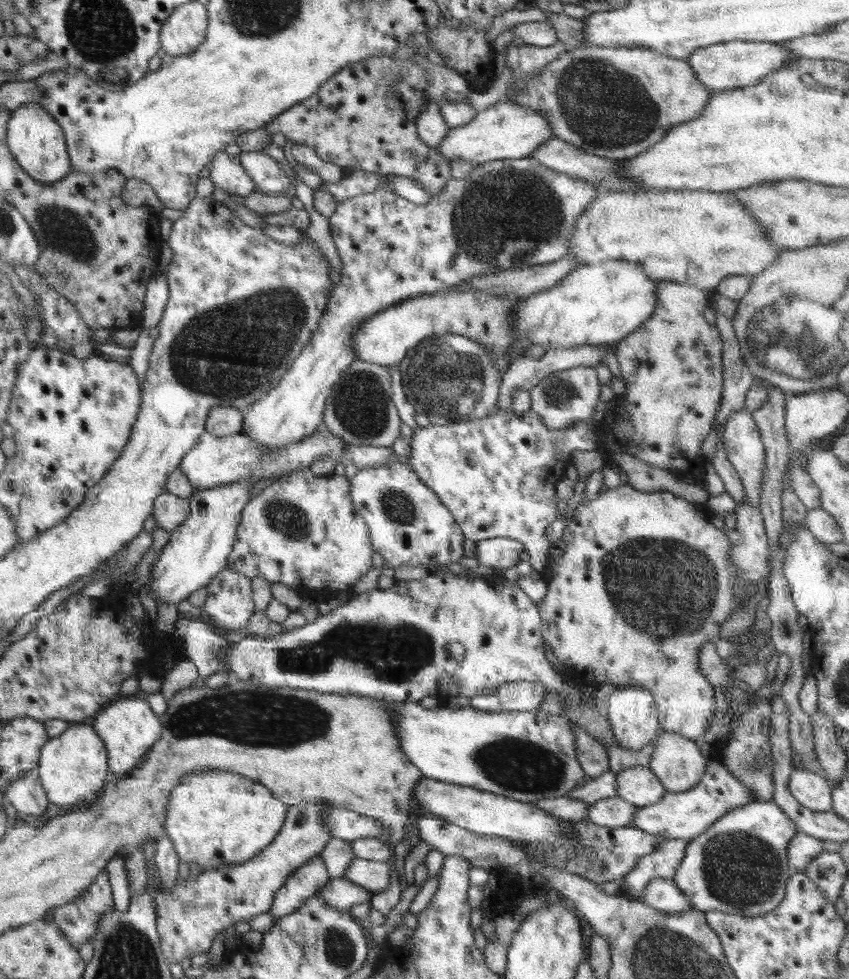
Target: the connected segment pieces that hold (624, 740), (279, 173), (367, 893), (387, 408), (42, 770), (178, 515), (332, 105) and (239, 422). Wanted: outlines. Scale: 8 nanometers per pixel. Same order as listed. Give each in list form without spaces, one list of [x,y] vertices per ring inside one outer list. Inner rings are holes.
[[[616,686],[608,702],[608,720],[615,741],[619,742],[622,748],[630,750],[644,748],[661,732],[654,697],[649,690],[641,686]]]
[[[261,151],[242,152],[236,157],[242,168],[255,182],[255,187],[262,193],[286,194],[290,188],[290,179],[284,173],[284,167],[274,158]]]
[[[334,878],[319,889],[318,894],[322,895],[322,899],[332,909],[344,911],[350,910],[354,905],[370,902],[374,892],[343,878]]]
[[[360,359],[352,362],[344,370],[342,378],[332,386],[323,413],[323,423],[328,431],[350,445],[392,447],[394,441],[401,437],[402,422],[392,403],[390,372],[384,366]]]
[[[91,723],[68,727],[60,736],[49,738],[41,750],[37,770],[49,802],[58,806],[76,805],[97,794],[110,778],[106,742]]]
[[[166,491],[155,499],[152,515],[156,520],[157,528],[171,532],[181,525],[190,510],[190,497],[178,498]]]
[[[394,55],[390,57],[370,57],[364,61],[351,62],[346,65],[344,69],[340,69],[336,74],[333,74],[332,77],[328,78],[328,80],[326,80],[310,98],[291,106],[288,110],[279,114],[272,122],[268,122],[267,126],[264,126],[264,128],[269,134],[272,134],[273,132],[282,132],[287,140],[291,140],[293,143],[307,144],[310,148],[315,150],[314,152],[316,152],[316,156],[318,156],[320,160],[324,160],[326,163],[335,164],[336,166],[341,166],[346,171],[362,170],[376,173],[381,176],[394,174],[413,178],[424,187],[424,190],[429,195],[434,195],[440,194],[444,190],[446,183],[451,179],[451,174],[448,158],[442,157],[440,153],[436,153],[434,147],[422,142],[417,135],[415,122],[417,121],[418,116],[420,116],[422,108],[425,107],[425,104],[428,101],[430,101],[430,98],[427,94],[427,70],[418,66],[418,63],[413,61],[413,57],[406,59],[405,61],[395,59]]]
[[[216,406],[208,414],[205,432],[216,437],[232,437],[242,433],[244,412],[232,406]]]

